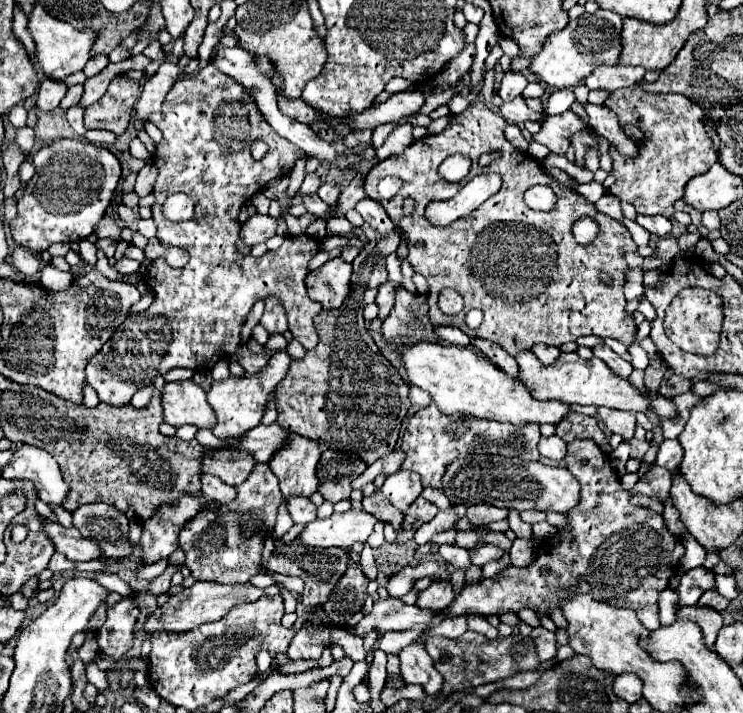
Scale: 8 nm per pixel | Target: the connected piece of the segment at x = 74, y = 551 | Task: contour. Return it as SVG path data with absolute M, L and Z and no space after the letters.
M45 520L45 528L47 528L47 534L51 536L57 552L65 554L69 560L89 562L89 560L105 558L99 544L95 544L95 540L91 540L91 538L83 538L77 528L63 528L61 524L47 522L47 520Z

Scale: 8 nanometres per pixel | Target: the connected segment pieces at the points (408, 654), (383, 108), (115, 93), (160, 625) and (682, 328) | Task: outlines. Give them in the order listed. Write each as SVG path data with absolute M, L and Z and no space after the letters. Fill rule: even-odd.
M409 644L399 652L401 662L401 676L405 684L419 684L423 686L427 696L437 696L443 684L443 678L431 668L431 660L427 660L427 652L417 644Z
M411 90L411 92L399 92L393 94L387 102L379 104L379 106L371 106L367 112L359 114L359 116L351 116L351 120L343 120L347 124L351 124L357 130L373 130L379 124L385 122L399 122L405 116L417 114L419 108L423 106L425 96L421 90Z
M121 74L115 76L109 84L107 94L99 102L85 108L85 128L103 128L121 136L129 126L139 96L141 90L135 80Z
M195 582L191 588L181 590L179 594L171 596L163 606L159 606L143 624L145 632L183 632L193 630L205 622L215 622L221 616L225 616L231 608L243 604L243 602L257 602L263 596L261 588L247 584L215 584L215 582Z
M705 288L681 290L666 310L664 328L668 338L685 352L709 356L717 350L721 330L721 304L715 292Z

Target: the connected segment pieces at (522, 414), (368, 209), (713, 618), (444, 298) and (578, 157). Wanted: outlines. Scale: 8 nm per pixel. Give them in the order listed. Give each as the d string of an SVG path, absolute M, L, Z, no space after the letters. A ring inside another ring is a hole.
M419 342L413 346L401 346L401 360L409 374L411 384L431 394L433 402L443 414L467 414L475 418L509 422L513 426L525 424L559 424L571 412L569 404L563 402L541 402L533 398L531 388L525 382L507 376L483 354L469 348L449 344Z
M363 198L363 200L355 206L355 210L357 210L357 212L363 216L363 220L365 220L371 228L375 228L381 236L387 236L387 232L393 232L393 230L395 230L391 218L387 216L387 212L383 212L383 206L381 206L379 202L375 202L375 200L371 200L371 198Z
M691 606L691 608L681 608L677 612L679 618L687 618L693 620L701 632L703 632L703 640L707 648L713 648L715 644L715 636L719 632L719 628L723 626L723 618L719 612L715 612L713 608L701 608L701 606Z
M445 288L441 290L439 294L439 308L445 312L445 314L457 314L463 310L463 298L451 290L451 288Z
M581 132L579 136L573 136L571 146L575 148L575 166L585 168L585 154L587 154L589 148L595 148L597 150L597 140L591 134Z

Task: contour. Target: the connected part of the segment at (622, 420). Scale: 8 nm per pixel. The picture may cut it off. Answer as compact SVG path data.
M599 408L601 422L611 434L619 434L623 440L631 440L635 434L635 414L631 412L611 412L609 408Z

